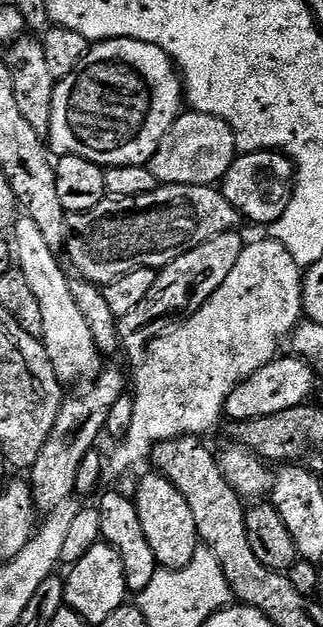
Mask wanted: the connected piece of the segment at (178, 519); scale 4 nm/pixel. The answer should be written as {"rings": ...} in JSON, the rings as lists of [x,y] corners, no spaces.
{"rings":[[[158,474],[150,475],[141,477],[139,489],[133,492],[137,514],[145,529],[145,539],[148,540],[160,568],[184,568],[189,566],[189,562],[193,562],[193,554],[197,554],[201,547],[193,510],[189,510],[189,502],[185,502],[181,490],[177,490],[173,482]]]}

